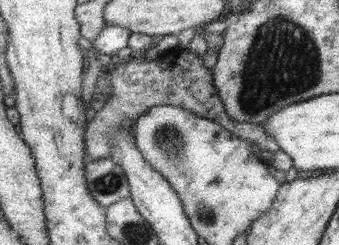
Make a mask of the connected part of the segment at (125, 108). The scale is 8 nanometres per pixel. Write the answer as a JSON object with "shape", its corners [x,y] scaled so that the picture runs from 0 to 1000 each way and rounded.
{"shape":[[[522,192],[469,216],[445,241],[410,233],[383,241],[319,282],[319,339],[324,384],[319,408],[292,453],[274,457],[260,494],[257,539],[248,543],[248,588],[260,624],[263,661],[283,649],[322,645],[333,596],[327,539],[366,514],[386,510],[416,465],[460,429],[531,437],[587,469],[590,482],[622,486],[670,535],[723,576],[758,580],[799,620],[820,612],[820,592],[805,580],[788,535],[767,506],[702,498],[667,461],[655,404],[634,363],[628,290],[596,265],[590,224],[555,208],[552,196]]]}

